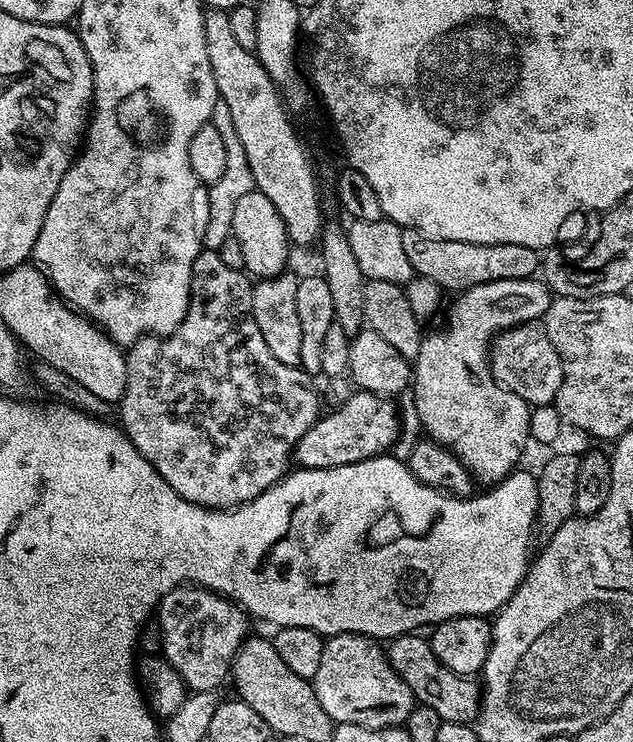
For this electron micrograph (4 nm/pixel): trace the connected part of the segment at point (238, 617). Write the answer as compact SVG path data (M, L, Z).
M181 586L170 590L160 599L158 621L161 626L162 642L164 643L162 655L171 668L176 670L185 684L194 692L216 692L219 684L229 679L232 671L232 659L244 645L250 635L248 623L250 617L244 609L239 608L226 596L219 596L208 588L195 586Z

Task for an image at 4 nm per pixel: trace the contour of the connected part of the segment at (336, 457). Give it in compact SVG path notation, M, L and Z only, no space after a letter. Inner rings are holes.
M356 390L346 402L328 413L321 415L314 426L296 441L293 459L299 467L332 469L334 466L353 465L371 456L385 455L400 438L400 409L395 399Z

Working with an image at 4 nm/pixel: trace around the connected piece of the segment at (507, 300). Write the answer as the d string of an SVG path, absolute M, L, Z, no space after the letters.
M533 278L530 280L499 280L498 282L482 282L478 286L470 286L464 289L455 297L456 300L448 308L448 317L444 320L444 328L440 328L437 332L432 332L423 337L418 350L418 358L414 362L414 379L411 381L410 389L414 392L414 405L417 406L418 418L421 419L421 426L426 433L427 439L436 440L443 448L448 448L455 454L468 471L472 473L477 481L481 480L481 485L491 486L498 480L504 480L517 467L516 464L520 460L520 455L524 452L524 447L530 444L530 414L532 408L522 398L518 398L518 394L514 394L510 390L506 390L503 386L496 383L492 376L492 361L490 359L490 349L494 337L504 332L507 328L513 328L519 324L530 324L539 321L548 313L548 307L552 305L554 293L548 289L543 279Z

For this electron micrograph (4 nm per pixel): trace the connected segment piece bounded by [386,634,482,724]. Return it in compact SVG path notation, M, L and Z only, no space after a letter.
M423 635L394 636L387 641L386 651L390 666L396 671L398 678L402 678L406 686L410 686L413 701L430 706L430 710L438 714L441 722L467 724L475 721L476 714L480 711L481 685L475 679L459 676L442 666L442 662L438 662L432 652L431 643L420 636Z

